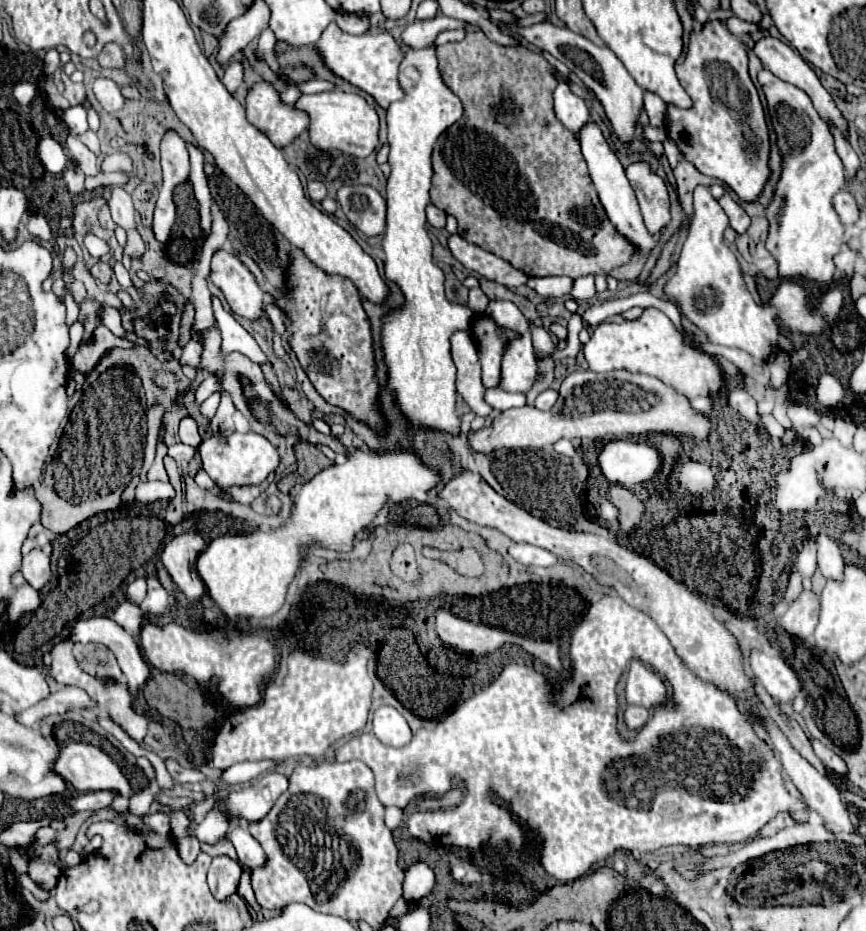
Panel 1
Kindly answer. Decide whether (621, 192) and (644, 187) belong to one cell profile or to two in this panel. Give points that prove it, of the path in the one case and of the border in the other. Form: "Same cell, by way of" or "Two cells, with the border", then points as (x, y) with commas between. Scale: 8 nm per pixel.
Two cells, with the border (626, 170), (627, 178), (635, 191), (645, 226), (649, 234), (656, 237)

